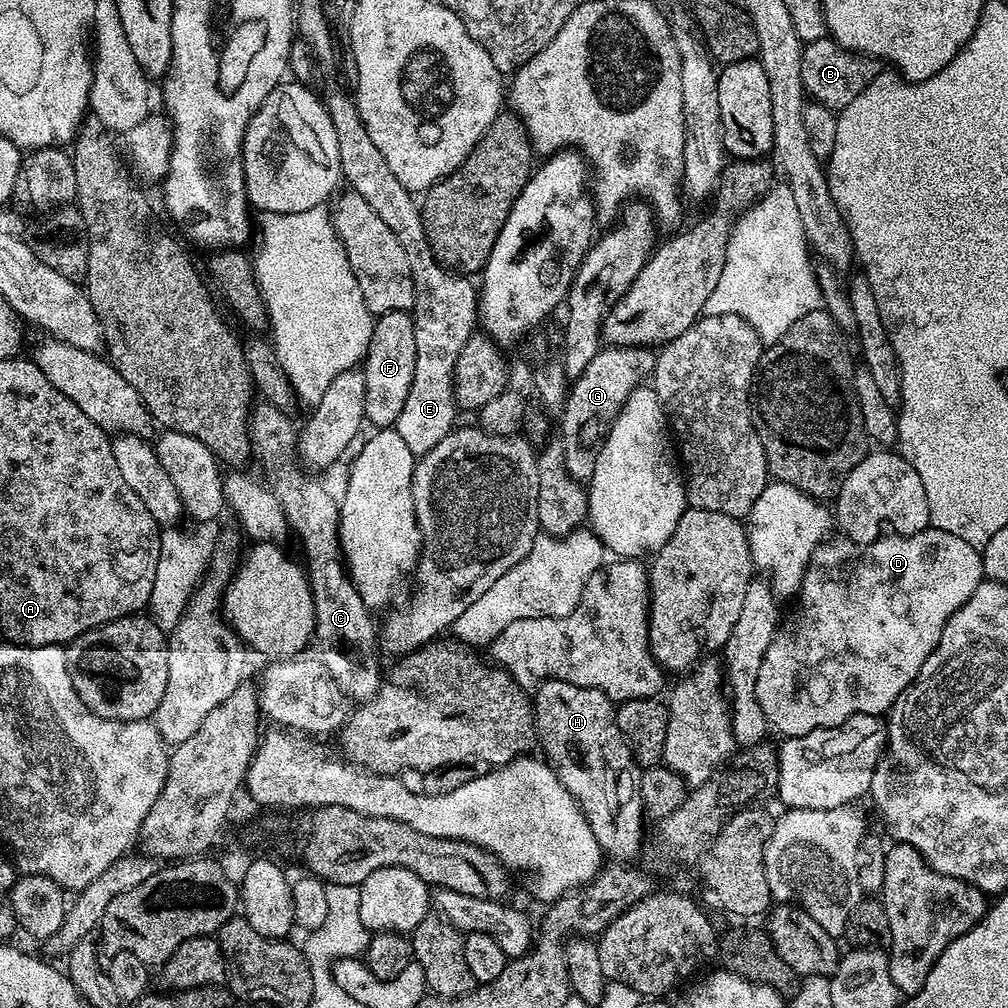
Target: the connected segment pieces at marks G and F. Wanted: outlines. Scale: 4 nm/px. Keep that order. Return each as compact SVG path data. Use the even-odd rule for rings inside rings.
M601 347L598 354L590 361L590 366L582 370L578 379L571 381L565 398L564 410L558 416L560 421L559 442L564 446L566 470L576 481L587 482L594 474L594 462L597 449L604 443L604 438L612 426L612 419L622 410L626 398L632 391L641 387L653 375L657 353L652 348L614 348Z
M387 312L375 317L368 352L362 361L366 378L364 414L369 425L377 429L395 425L402 406L406 406L406 394L410 394L410 382L414 382L414 320L408 312Z

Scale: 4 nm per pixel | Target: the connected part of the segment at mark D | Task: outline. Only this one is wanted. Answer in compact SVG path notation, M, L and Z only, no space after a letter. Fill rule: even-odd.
M927 527L918 534L897 536L885 534L879 536L869 544L855 544L847 538L829 538L819 544L814 554L808 560L808 568L800 583L798 599L795 601L796 613L788 621L781 623L776 629L776 636L770 642L766 654L762 658L762 666L758 670L758 686L756 687L756 701L762 706L762 714L766 714L769 725L781 732L781 737L800 736L808 734L815 728L838 727L851 716L870 714L880 716L887 713L899 696L901 696L914 682L918 670L922 670L922 662L930 658L930 654L938 646L942 638L942 630L946 622L958 611L961 606L978 590L980 583L986 579L984 574L984 557L981 549L970 542L962 542L955 534L950 534L941 528Z

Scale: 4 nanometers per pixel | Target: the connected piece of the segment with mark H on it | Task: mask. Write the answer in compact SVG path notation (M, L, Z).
M546 680L534 692L536 734L539 747L544 747L543 755L558 774L562 786L566 786L572 792L572 797L580 803L585 818L590 822L590 830L594 830L594 838L598 838L601 849L612 858L632 858L628 856L639 857L642 852L646 813L633 785L631 788L628 784L620 784L620 780L626 779L627 776L637 775L638 765L631 748L628 747L628 741L618 730L616 709L617 705L606 694L602 694L602 690L574 686L561 680Z

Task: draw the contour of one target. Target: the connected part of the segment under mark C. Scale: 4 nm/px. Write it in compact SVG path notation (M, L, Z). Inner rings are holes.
M257 403L250 413L252 450L257 457L260 455L264 459L267 487L278 498L284 517L288 519L288 528L296 531L308 555L306 571L316 606L314 644L320 647L319 663L328 676L338 682L349 701L363 702L370 700L382 683L380 664L372 653L372 647L378 644L378 628L372 625L373 613L364 605L356 585L352 583L340 550L340 506L337 497L332 497L324 489L322 481L307 476L312 474L298 463L298 428L292 425L292 418L273 404ZM339 644L349 644L352 648L339 648Z

